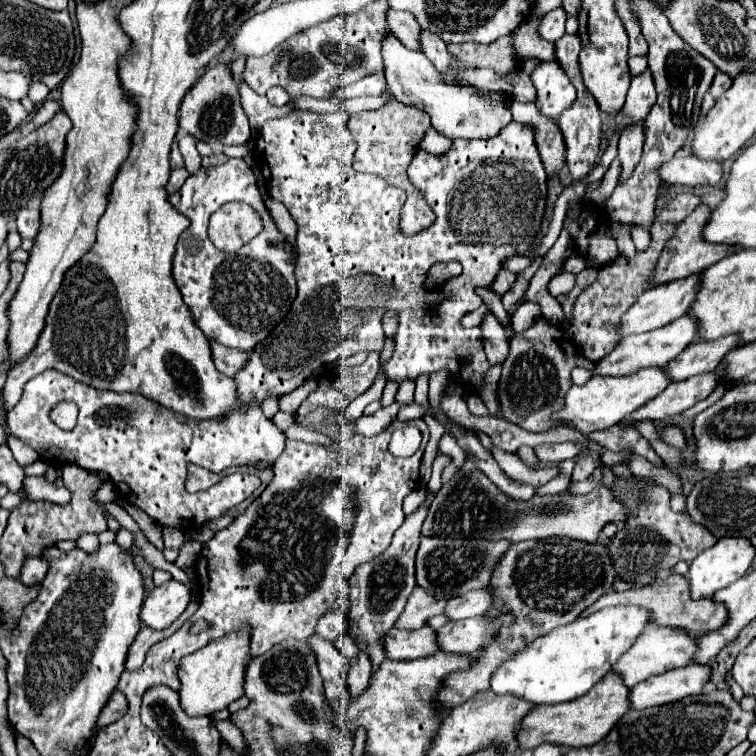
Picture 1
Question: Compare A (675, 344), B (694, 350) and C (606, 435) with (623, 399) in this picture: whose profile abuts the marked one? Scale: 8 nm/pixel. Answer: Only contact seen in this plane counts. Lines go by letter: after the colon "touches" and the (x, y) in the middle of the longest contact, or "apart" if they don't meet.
A: touches (629, 373)
B: touches (668, 374)
C: touches (604, 428)

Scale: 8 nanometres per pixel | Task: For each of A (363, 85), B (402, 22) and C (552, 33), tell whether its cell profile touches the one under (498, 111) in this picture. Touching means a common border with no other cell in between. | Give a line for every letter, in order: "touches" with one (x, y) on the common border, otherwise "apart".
A: touches (384, 78)
B: touches (403, 42)
C: apart

